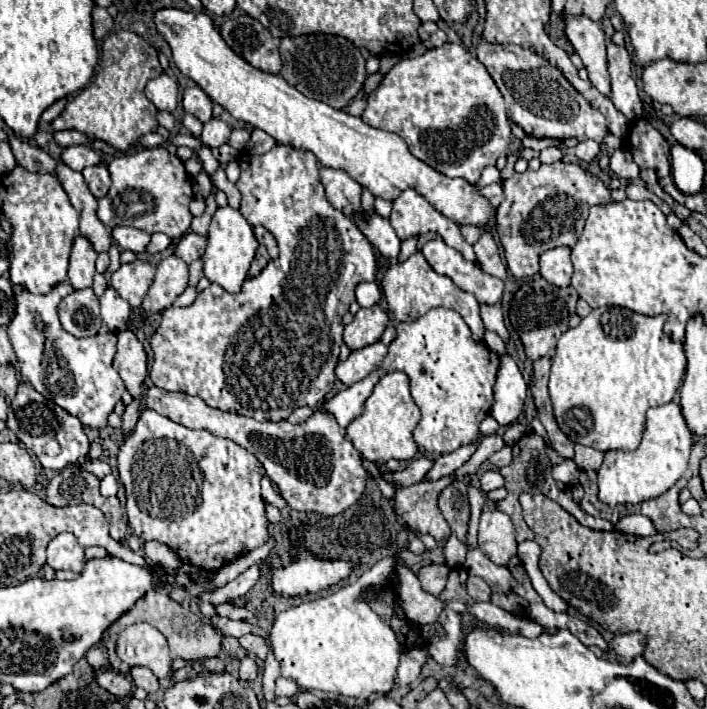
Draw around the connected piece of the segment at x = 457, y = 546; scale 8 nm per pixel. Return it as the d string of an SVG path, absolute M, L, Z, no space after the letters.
M452 535L448 541L444 541L444 557L446 557L446 565L460 567L466 561L466 543L458 541L456 535Z

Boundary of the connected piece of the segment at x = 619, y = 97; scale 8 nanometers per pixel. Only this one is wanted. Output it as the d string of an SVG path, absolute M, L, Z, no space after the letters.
M608 41L608 73L612 81L610 99L614 107L628 119L636 121L642 117L642 103L638 87L632 79L632 59L624 45Z

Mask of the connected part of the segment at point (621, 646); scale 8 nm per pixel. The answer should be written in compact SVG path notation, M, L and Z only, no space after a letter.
M630 632L626 635L616 635L612 639L612 649L616 651L616 655L620 655L624 661L632 661L634 657L642 655L646 647L646 637L640 632Z

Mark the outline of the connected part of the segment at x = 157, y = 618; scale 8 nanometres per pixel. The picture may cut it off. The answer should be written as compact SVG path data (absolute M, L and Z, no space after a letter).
M158 589L158 591L150 591L146 593L142 599L139 599L132 611L123 615L114 622L113 625L107 629L104 633L104 640L102 645L108 649L108 659L110 659L110 665L114 671L120 671L120 673L128 673L130 667L126 667L116 654L116 641L118 634L123 631L124 627L139 622L147 622L150 625L154 625L156 629L164 631L164 637L168 639L168 647L170 647L170 657L172 659L186 659L186 661L192 661L192 659L208 659L208 657L216 657L220 653L220 641L222 641L222 633L214 629L214 625L210 623L208 617L204 615L198 615L194 611L190 611L188 607L182 607L180 603L176 603L166 589Z

